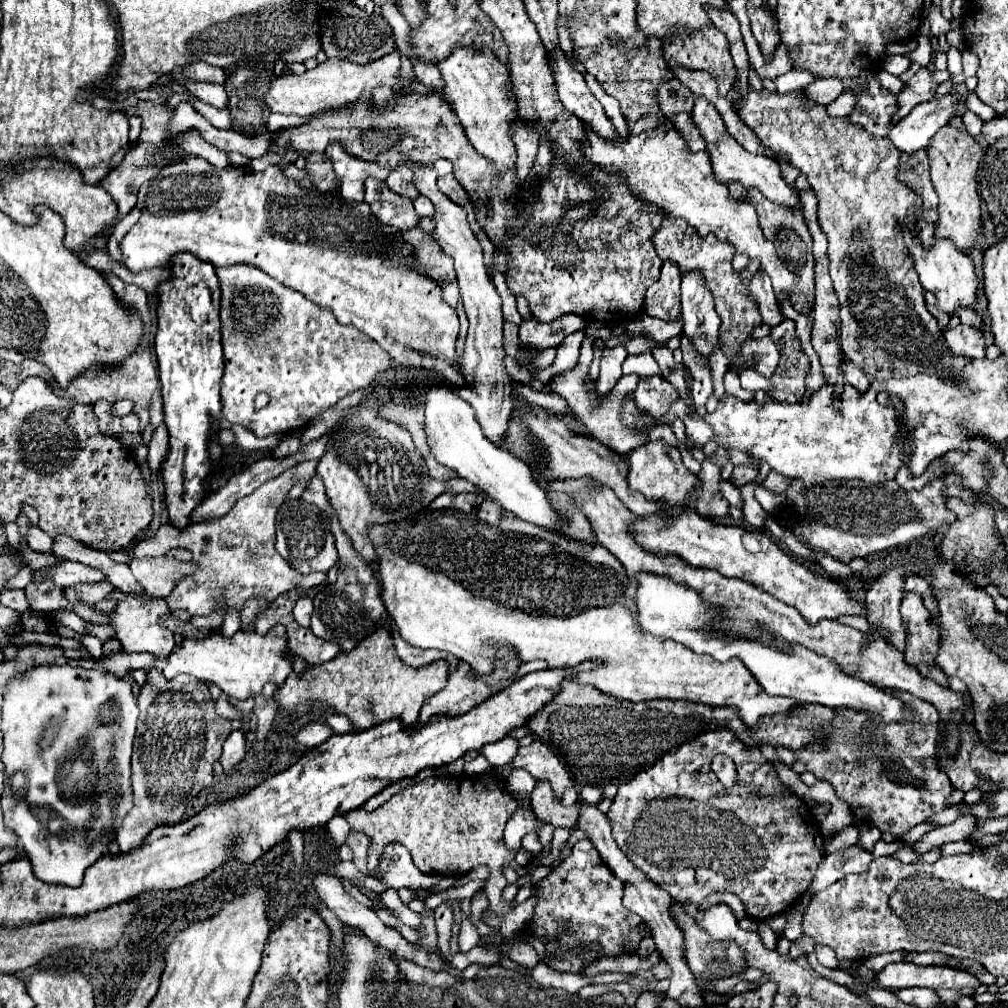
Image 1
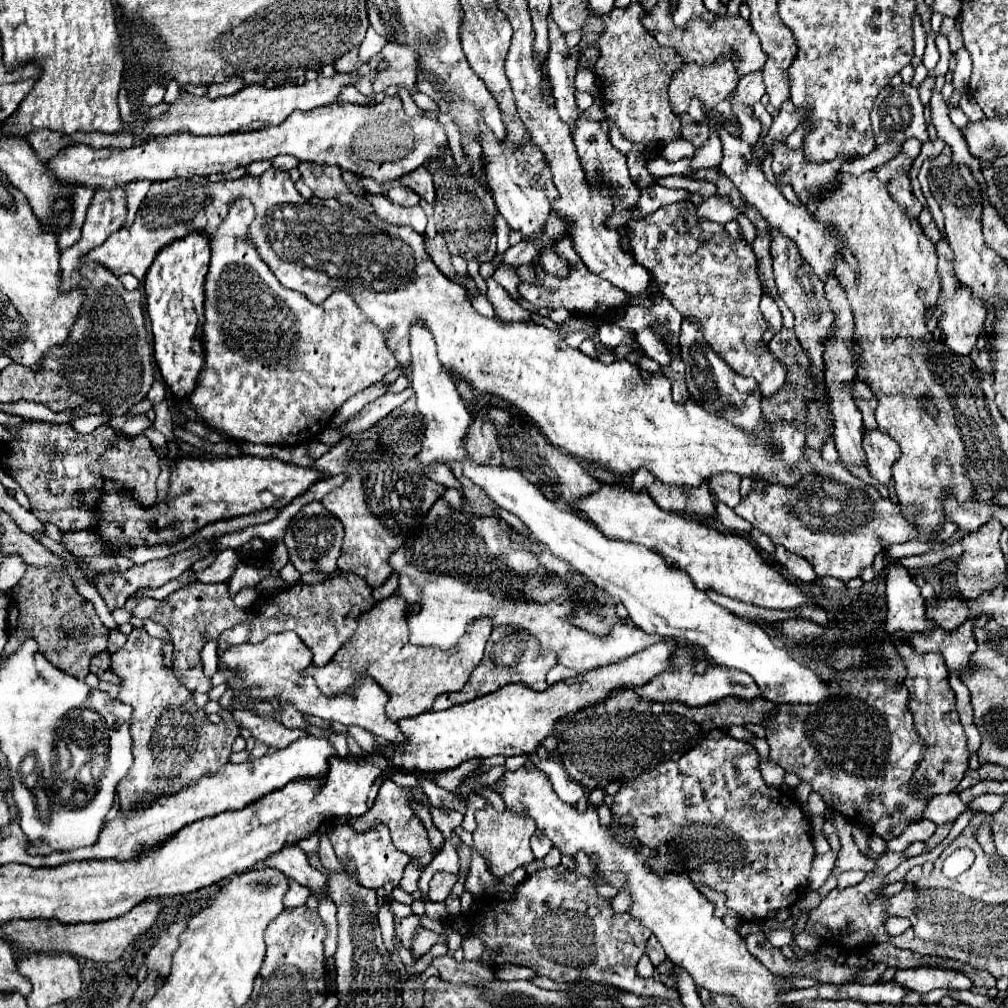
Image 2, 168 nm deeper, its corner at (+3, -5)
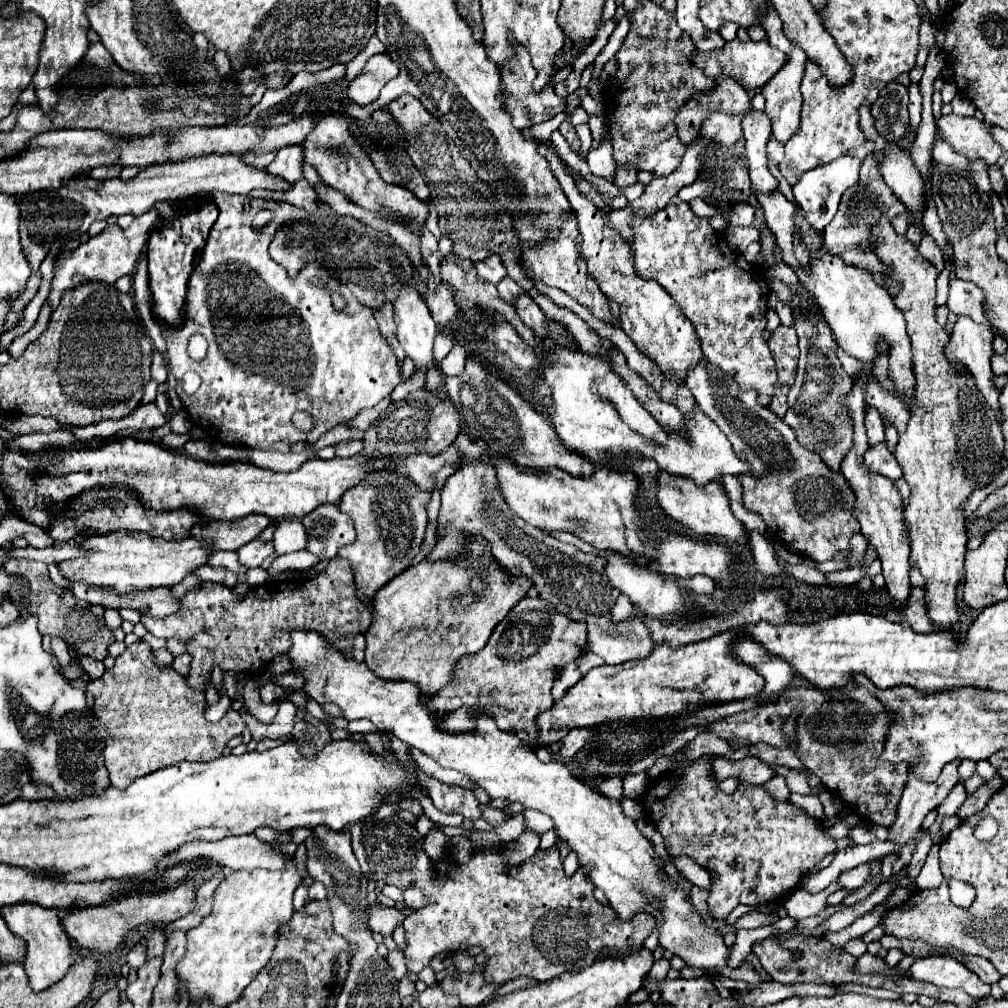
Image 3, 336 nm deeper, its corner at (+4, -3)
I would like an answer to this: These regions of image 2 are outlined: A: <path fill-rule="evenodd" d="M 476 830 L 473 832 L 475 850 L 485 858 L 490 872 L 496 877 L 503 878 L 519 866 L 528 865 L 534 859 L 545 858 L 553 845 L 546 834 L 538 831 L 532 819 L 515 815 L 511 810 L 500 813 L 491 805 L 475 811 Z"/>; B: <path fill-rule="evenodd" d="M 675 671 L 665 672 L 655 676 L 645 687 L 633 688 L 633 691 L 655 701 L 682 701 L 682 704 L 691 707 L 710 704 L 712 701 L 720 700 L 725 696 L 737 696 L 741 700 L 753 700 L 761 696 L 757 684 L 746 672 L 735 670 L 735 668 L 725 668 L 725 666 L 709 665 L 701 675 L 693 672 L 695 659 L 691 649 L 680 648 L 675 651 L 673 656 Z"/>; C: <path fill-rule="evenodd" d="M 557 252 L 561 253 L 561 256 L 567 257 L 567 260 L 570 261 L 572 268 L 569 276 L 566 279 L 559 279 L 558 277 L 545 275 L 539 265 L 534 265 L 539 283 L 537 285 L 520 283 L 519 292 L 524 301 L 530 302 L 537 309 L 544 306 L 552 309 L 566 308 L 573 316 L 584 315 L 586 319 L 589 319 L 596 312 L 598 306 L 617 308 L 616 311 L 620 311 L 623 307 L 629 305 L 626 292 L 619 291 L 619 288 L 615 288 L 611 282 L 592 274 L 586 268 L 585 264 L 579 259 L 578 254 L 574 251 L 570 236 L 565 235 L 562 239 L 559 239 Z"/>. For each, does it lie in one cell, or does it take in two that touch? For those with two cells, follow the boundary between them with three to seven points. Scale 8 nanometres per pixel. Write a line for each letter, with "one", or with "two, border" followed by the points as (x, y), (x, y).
A: two, border (537, 829), (529, 839), (534, 858)
B: one
C: one

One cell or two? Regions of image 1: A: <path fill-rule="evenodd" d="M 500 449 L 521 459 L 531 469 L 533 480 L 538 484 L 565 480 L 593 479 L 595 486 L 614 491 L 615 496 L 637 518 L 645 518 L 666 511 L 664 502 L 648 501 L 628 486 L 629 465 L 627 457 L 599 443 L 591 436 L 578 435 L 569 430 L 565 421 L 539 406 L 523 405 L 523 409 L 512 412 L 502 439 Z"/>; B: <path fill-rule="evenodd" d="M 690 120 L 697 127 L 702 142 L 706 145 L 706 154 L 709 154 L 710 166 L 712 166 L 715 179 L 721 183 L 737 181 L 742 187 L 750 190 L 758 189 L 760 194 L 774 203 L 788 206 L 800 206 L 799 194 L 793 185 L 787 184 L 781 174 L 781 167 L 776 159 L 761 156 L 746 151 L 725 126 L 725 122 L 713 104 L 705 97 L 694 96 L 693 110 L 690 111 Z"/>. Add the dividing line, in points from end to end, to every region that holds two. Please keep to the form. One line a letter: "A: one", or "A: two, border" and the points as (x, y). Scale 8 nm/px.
A: one
B: one

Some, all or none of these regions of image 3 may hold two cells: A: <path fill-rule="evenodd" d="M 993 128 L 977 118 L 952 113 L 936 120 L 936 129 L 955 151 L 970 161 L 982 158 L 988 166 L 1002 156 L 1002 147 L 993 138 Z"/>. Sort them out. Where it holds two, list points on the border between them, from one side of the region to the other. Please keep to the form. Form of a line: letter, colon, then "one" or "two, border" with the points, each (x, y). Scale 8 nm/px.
A: one

